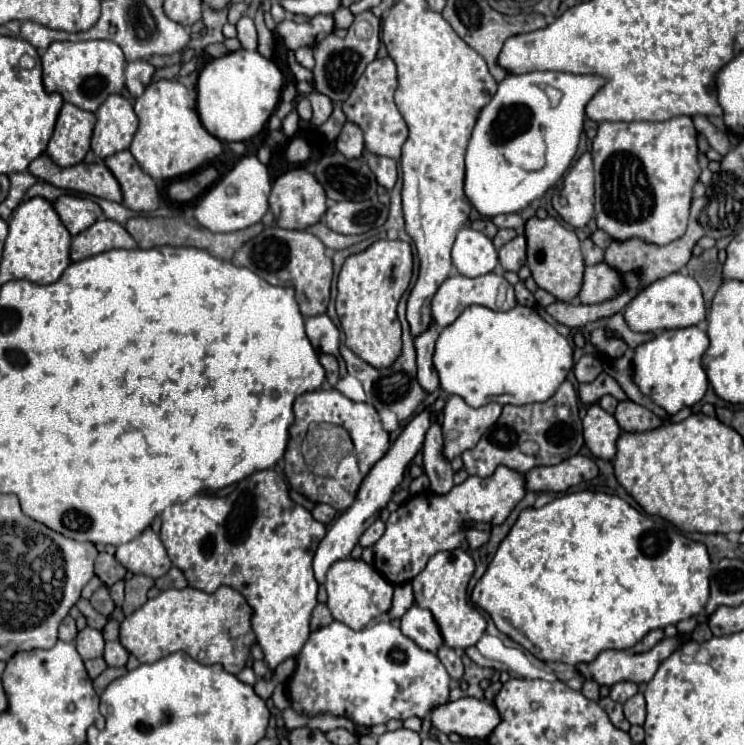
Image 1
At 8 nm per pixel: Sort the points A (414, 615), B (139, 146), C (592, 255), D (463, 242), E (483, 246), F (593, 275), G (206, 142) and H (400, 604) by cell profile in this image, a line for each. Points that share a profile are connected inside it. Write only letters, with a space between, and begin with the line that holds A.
A
B G
C
D E
F
H

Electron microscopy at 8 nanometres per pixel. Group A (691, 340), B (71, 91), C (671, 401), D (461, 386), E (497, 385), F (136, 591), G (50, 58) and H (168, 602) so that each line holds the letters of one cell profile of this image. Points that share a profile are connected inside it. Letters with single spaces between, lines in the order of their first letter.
A C
B G
D E
F
H

